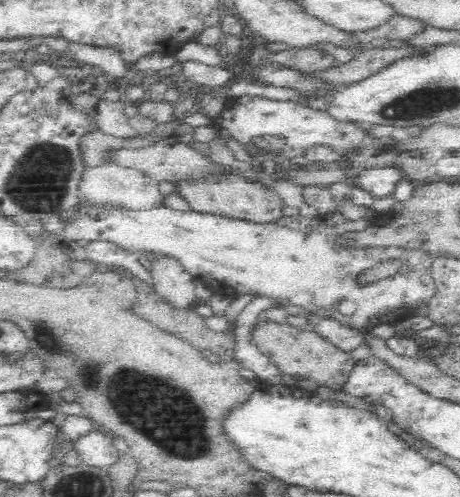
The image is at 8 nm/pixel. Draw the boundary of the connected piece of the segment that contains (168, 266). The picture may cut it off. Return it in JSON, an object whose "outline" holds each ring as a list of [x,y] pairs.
{"outline":[[[152,252],[147,255],[147,258],[152,255],[150,265],[148,265],[148,273],[152,277],[153,288],[156,290],[162,299],[176,304],[178,307],[194,304],[195,302],[195,280],[196,277],[186,271],[184,264],[178,258],[166,252]]]}

